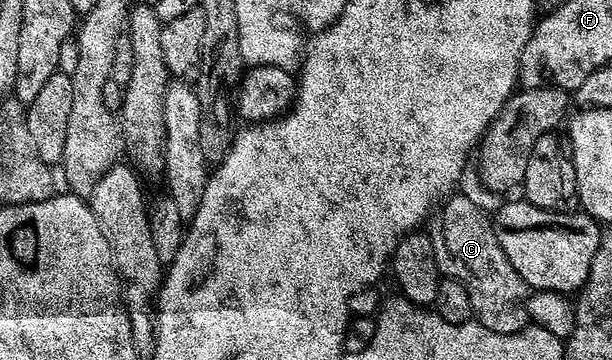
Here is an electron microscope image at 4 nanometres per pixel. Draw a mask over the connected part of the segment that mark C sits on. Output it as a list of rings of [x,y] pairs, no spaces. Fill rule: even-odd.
[[[452,193],[434,212],[429,234],[440,276],[465,285],[474,322],[502,335],[517,335],[528,326],[529,288],[521,273],[509,265],[509,257],[505,257],[505,249],[501,249],[497,241],[495,225],[488,212],[473,205],[469,197]]]

